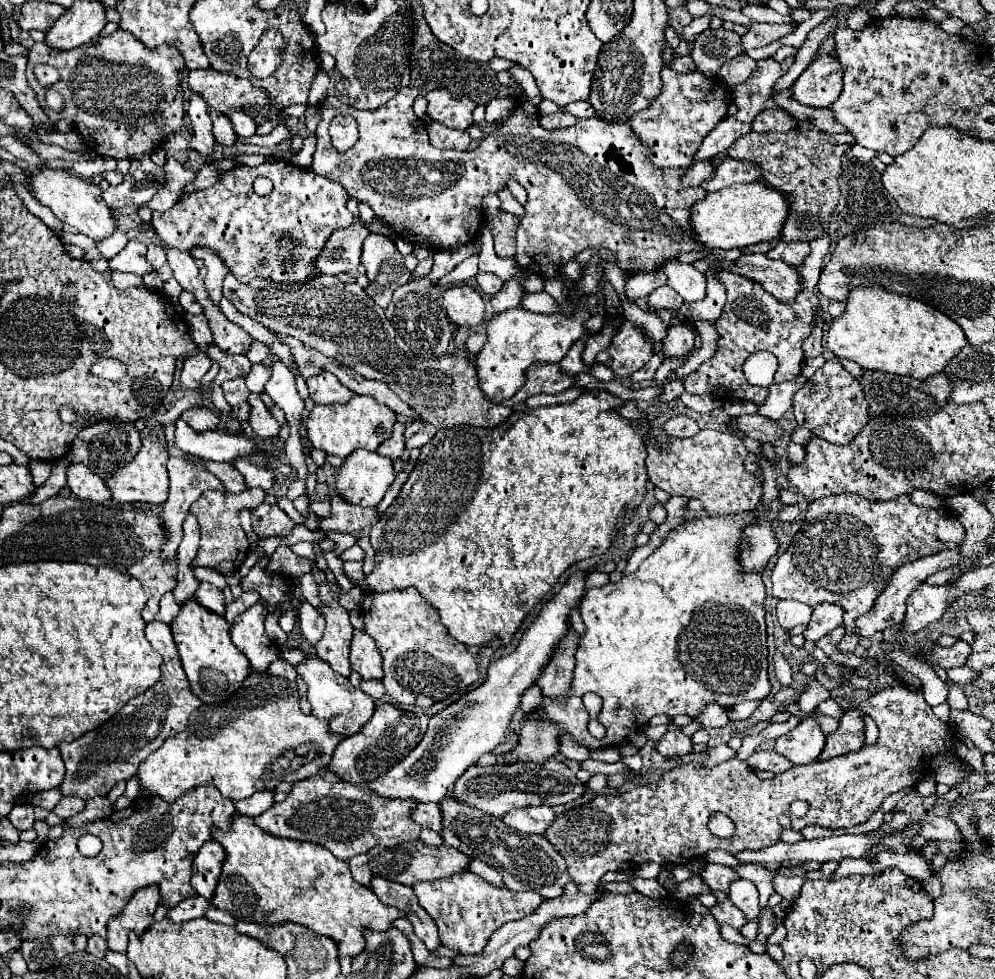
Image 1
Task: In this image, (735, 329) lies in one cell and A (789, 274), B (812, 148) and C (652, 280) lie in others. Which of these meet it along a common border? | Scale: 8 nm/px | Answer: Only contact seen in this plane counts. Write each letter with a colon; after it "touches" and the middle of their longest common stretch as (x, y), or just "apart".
A: touches (766, 289)
B: touches (818, 236)
C: apart

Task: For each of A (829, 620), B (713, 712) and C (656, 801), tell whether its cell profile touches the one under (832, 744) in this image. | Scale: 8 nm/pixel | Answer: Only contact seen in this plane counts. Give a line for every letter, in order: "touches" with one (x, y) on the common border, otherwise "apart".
A: apart
B: apart
C: touches (841, 755)

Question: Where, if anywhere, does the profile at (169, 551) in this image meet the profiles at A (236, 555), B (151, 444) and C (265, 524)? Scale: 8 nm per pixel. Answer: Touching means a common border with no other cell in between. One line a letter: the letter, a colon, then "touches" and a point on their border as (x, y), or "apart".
A: touches (202, 492)
B: touches (169, 480)
C: apart

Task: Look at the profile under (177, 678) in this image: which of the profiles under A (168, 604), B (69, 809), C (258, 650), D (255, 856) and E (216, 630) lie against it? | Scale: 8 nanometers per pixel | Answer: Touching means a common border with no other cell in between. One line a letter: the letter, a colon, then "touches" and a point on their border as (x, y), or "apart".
A: touches (162, 621)
B: touches (75, 795)
C: apart
D: apart
E: touches (182, 666)

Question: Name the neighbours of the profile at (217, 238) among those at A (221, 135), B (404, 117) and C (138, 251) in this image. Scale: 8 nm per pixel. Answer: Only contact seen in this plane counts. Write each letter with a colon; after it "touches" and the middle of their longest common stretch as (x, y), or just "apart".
A: apart
B: touches (331, 179)
C: apart

